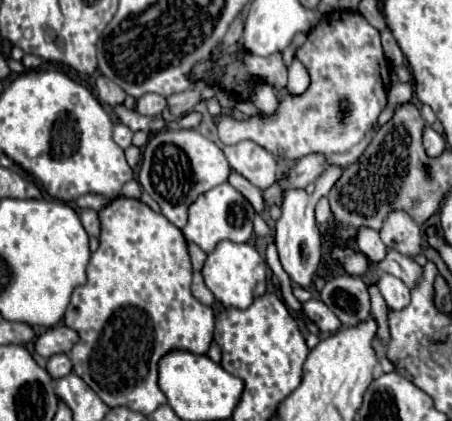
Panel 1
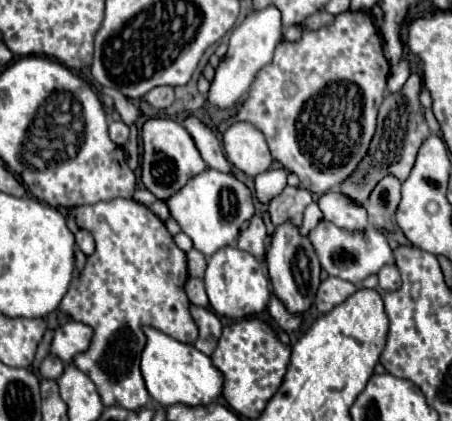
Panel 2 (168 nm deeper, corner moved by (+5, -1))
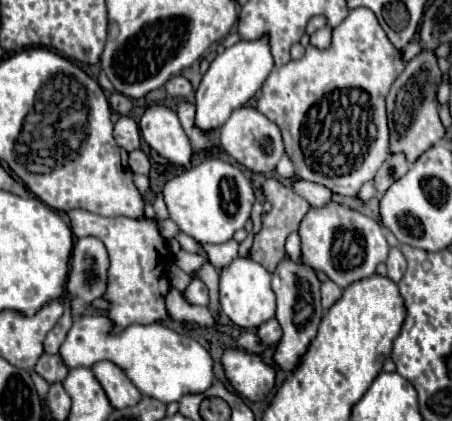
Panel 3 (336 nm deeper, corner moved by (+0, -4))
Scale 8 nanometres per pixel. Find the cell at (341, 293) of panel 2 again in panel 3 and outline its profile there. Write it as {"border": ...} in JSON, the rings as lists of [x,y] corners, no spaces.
{"border":[[[324,281],[322,287],[320,287],[320,293],[322,293],[324,311],[328,311],[342,297],[342,289],[334,281]]]}

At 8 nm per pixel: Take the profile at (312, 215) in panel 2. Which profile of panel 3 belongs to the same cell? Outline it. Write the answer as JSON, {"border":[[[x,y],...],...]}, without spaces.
{"border":[[[296,233],[288,235],[288,239],[286,239],[286,253],[290,255],[290,259],[294,263],[300,263],[300,237]]]}

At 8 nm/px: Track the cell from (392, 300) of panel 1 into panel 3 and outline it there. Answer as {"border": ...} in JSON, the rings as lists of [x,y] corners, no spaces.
{"border":[[[398,247],[390,249],[386,265],[388,265],[388,277],[398,283],[402,279],[404,271],[406,271],[406,259],[404,259],[404,255],[402,255],[402,251]]]}

